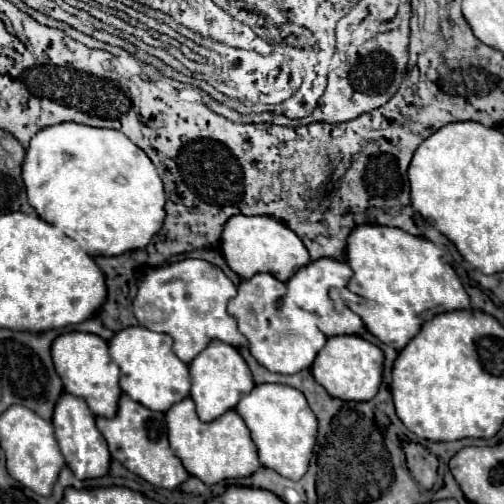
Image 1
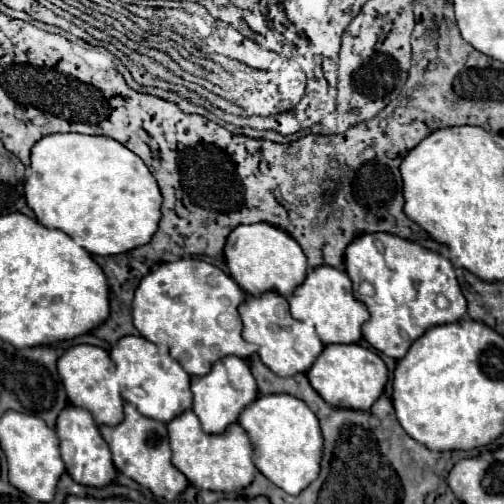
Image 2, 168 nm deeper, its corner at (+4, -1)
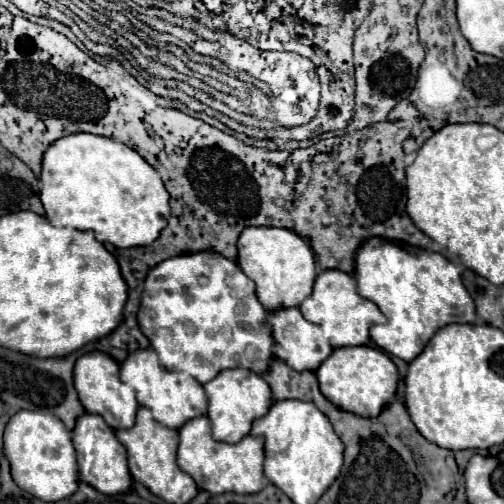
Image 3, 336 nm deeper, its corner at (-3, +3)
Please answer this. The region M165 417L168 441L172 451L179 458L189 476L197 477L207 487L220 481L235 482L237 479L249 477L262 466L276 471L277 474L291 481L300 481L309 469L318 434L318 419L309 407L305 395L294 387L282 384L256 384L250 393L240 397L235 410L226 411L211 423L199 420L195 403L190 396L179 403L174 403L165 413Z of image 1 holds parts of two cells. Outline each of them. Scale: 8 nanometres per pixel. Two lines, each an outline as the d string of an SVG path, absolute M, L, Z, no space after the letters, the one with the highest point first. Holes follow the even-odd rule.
M263 383L240 397L237 414L249 428L262 466L291 481L300 481L309 469L318 434L318 419L302 391L289 385Z
M190 396L174 403L165 413L168 441L172 451L185 467L189 476L197 477L209 487L220 481L235 482L254 474L262 464L259 462L255 442L237 411L226 411L221 417L204 423L199 420L195 403Z

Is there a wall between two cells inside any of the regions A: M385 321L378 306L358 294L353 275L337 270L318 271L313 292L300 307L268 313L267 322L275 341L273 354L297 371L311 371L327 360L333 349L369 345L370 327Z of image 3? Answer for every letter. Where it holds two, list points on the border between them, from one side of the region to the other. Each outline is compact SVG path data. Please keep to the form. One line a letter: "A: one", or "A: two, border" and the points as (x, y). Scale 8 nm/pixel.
A: two, border (299, 307), (301, 315), (321, 329), (321, 333), (333, 348)

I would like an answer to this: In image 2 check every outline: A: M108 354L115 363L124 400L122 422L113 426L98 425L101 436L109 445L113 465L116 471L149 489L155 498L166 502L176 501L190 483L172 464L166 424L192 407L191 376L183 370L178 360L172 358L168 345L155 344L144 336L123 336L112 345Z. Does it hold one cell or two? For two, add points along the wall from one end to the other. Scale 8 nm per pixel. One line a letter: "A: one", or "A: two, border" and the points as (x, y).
A: two, border (124, 402), (128, 401), (145, 416), (162, 421), (165, 424)

